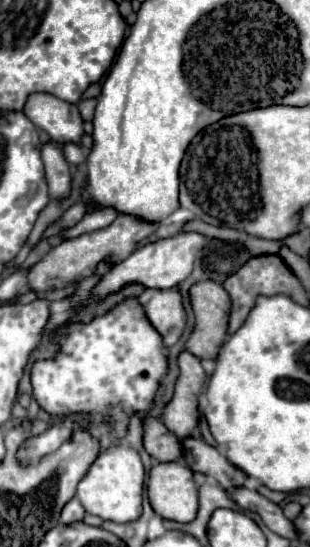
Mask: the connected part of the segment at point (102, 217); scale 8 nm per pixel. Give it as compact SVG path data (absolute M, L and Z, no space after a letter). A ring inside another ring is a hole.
M98 209L90 215L86 215L78 225L74 225L70 229L64 229L58 237L60 239L74 239L82 233L90 233L94 229L104 229L106 225L110 225L110 221L114 221L114 217L116 217L116 213L112 209Z

